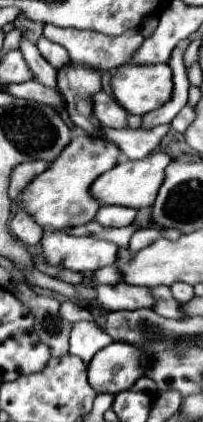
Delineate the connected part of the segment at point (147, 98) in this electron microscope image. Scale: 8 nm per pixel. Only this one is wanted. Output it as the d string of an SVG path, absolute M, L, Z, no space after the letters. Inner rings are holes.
M168 64L120 66L112 74L112 90L116 102L128 112L144 116L170 100L172 72Z

